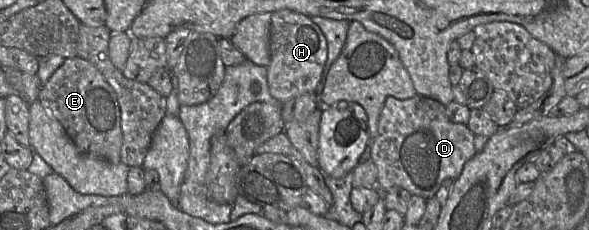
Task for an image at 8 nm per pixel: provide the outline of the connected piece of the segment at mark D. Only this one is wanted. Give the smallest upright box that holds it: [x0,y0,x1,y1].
[370,94,477,200]

